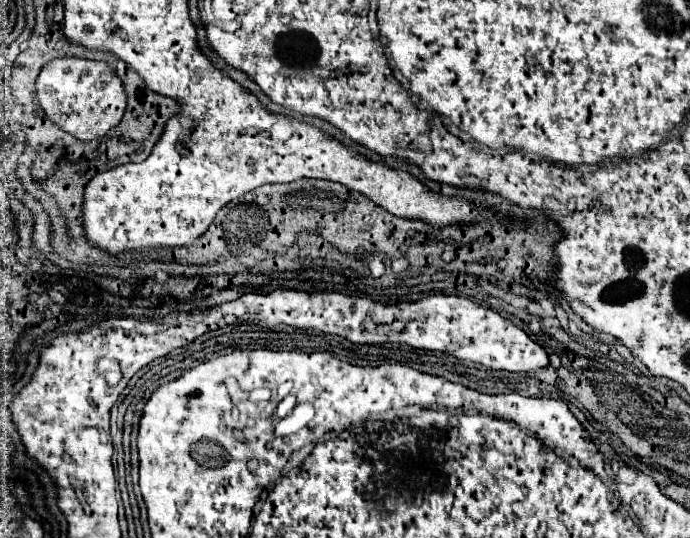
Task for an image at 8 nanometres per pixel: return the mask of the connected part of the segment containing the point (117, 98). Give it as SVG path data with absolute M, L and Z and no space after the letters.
M60 57L48 61L38 75L36 93L46 115L60 129L80 141L104 137L120 123L126 109L126 93L120 77L114 75L104 61L90 61L82 57Z

